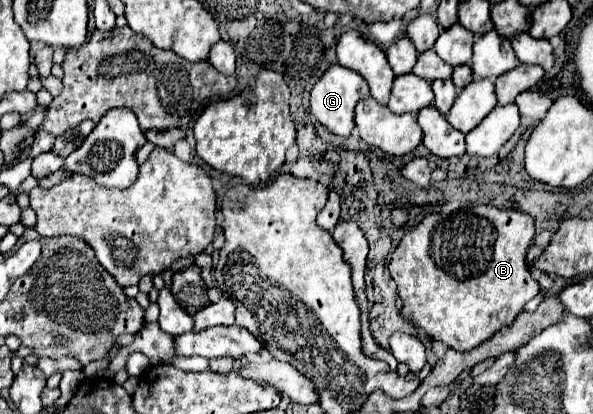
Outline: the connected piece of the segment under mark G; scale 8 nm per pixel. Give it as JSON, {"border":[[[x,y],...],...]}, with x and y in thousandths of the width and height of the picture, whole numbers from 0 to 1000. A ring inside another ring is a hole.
{"border":[[[562,155],[541,188],[538,198],[528,208],[524,217],[524,275],[562,324],[568,329],[589,329],[592,314],[599,309],[595,295],[595,261],[609,237],[622,232],[622,203],[616,198],[612,184],[605,184],[602,174],[575,159],[575,155]]]}

